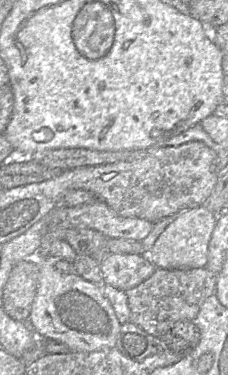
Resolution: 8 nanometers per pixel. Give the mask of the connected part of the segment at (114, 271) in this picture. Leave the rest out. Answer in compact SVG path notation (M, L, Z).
M108 254L101 262L104 283L124 292L151 277L156 269L148 254Z

